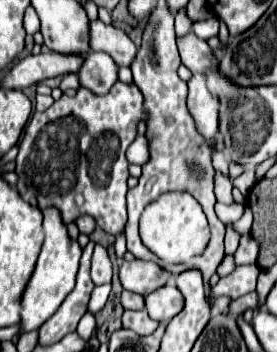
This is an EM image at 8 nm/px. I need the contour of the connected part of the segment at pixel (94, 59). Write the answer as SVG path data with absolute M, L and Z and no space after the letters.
M89 52L89 56L83 56L77 76L81 88L103 96L117 82L117 64L105 52Z

